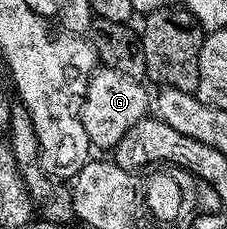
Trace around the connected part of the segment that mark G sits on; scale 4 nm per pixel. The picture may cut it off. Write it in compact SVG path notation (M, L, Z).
M100 66L91 72L81 95L78 117L85 125L85 133L92 148L114 149L121 141L121 137L125 137L125 133L133 129L133 125L148 118L149 99L147 103L147 91L143 85L138 79L125 77L125 73L117 73L117 69Z

